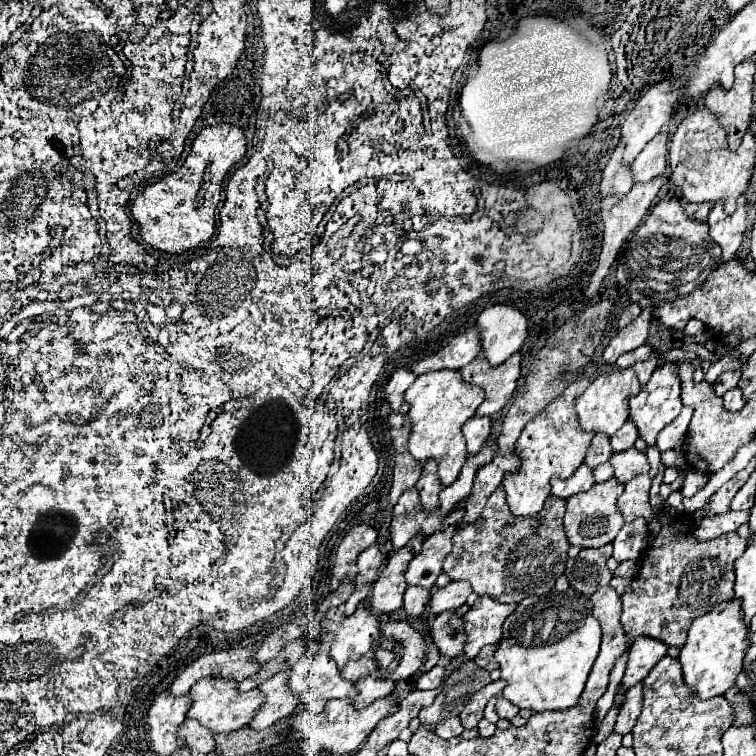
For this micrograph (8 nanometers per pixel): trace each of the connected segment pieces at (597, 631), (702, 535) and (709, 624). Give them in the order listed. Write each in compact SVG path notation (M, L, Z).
M551 590L547 596L539 598L537 602L531 602L531 610L523 614L513 612L503 624L503 638L493 654L495 660L499 662L501 678L507 682L507 686L503 688L503 698L531 712L573 708L583 692L587 674L599 654L599 642L601 642L601 626L591 616L591 602L589 598L573 590L567 592Z
M727 512L721 516L705 516L693 526L693 536L697 540L709 540L715 536L721 536L725 532L737 530L741 524L745 524L749 518L749 512Z
M735 600L717 604L711 612L703 614L701 618L697 618L691 624L687 642L681 648L677 660L681 662L681 668L683 668L685 686L689 686L697 698L707 700L713 696L721 696L733 686L733 682L741 670L743 656L749 648L747 632L749 632L749 628L743 622L739 602L735 602Z

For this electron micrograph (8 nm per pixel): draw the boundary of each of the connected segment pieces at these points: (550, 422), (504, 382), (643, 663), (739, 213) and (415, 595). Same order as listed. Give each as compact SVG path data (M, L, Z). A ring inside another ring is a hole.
M581 374L575 382L571 382L571 386L567 386L567 390L563 390L563 394L559 398L555 398L555 402L547 404L525 426L519 440L515 442L515 454L519 456L521 466L517 468L517 472L507 474L501 482L501 486L505 488L507 506L513 516L517 516L517 518L535 516L551 494L549 480L551 478L559 478L559 480L569 478L581 466L583 454L587 452L587 446L589 446L593 434L579 430L579 422L575 418L573 404L575 404L575 398L581 396L589 384L591 384L591 380Z
M519 352L499 366L489 366L483 356L475 358L459 370L463 380L471 386L479 386L485 392L483 404L475 410L475 416L493 416L509 402L519 378Z
M643 636L643 638L635 638L631 648L629 648L629 662L627 662L627 670L623 676L623 692L619 692L615 696L615 704L621 706L623 704L623 694L627 686L633 686L635 682L641 682L649 670L667 654L667 644L659 642L655 638Z
M745 196L739 198L737 202L737 210L727 216L723 212L723 206L721 202L717 202L711 212L709 212L709 218L707 218L707 224L709 224L709 236L713 242L717 242L723 250L723 260L729 262L733 260L735 252L739 250L741 246L741 240L743 240L743 232L747 230L747 214L745 214Z
M409 586L403 598L403 610L407 616L419 618L423 614L423 606L429 602L429 596L431 594L427 594L427 590L415 590L415 586Z

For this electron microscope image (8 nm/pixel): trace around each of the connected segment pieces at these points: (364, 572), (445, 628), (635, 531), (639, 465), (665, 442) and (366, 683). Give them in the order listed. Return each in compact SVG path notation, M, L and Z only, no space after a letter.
M377 544L369 546L365 552L359 554L357 558L357 576L355 576L355 590L349 596L349 600L345 602L345 616L351 616L351 612L371 594L371 582L375 582L377 574L379 574L379 566L381 566L381 552L377 548Z
M443 612L435 616L429 634L433 638L433 644L439 648L439 654L445 658L453 658L459 654L459 650L463 650L463 620L455 612Z
M635 518L625 524L613 544L613 558L617 562L623 560L639 560L647 550L647 522L645 518Z
M635 448L623 450L623 452L615 452L609 458L613 470L615 470L615 478L625 484L631 478L635 478L637 474L647 474L649 472L649 462L647 456L643 452L637 452Z
M683 406L681 414L659 432L659 436L657 436L657 448L661 452L675 448L683 440L685 432L687 432L687 426L689 426L689 420L691 420L691 410L687 406Z
M363 678L355 684L357 688L357 698L353 702L353 706L359 710L359 708L365 708L369 706L371 702L379 700L379 698L387 698L391 696L395 684L391 680L375 680L375 678Z

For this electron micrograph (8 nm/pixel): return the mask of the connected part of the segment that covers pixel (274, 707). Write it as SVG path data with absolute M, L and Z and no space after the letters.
M279 672L257 686L265 696L265 704L261 706L257 716L251 720L249 728L253 728L253 730L269 728L271 724L289 716L295 710L299 698L295 698L295 694L289 692L287 676L289 676L289 672Z

